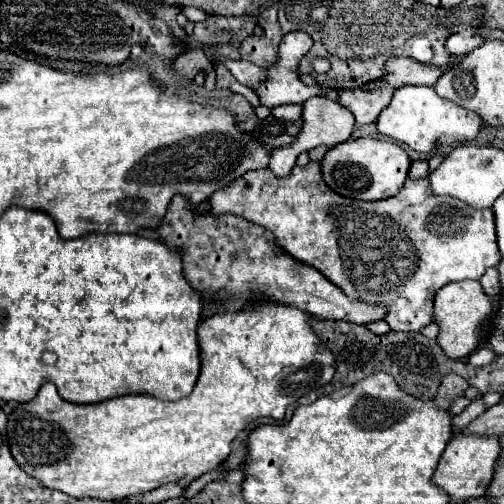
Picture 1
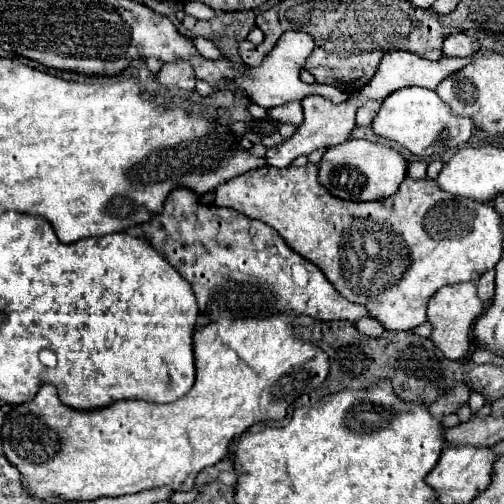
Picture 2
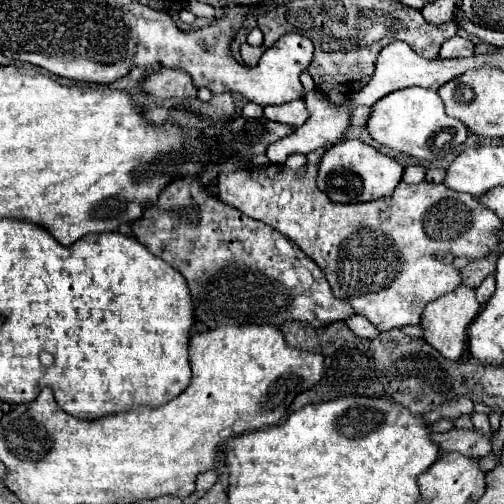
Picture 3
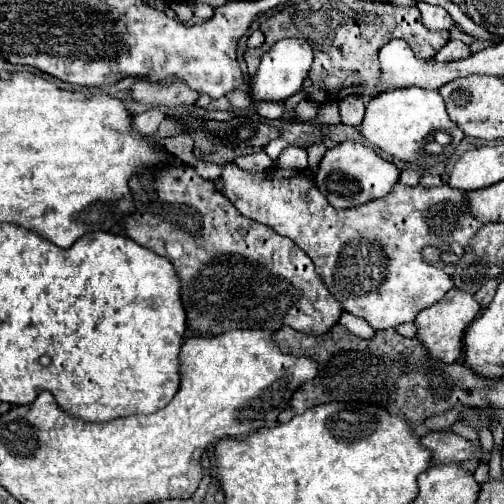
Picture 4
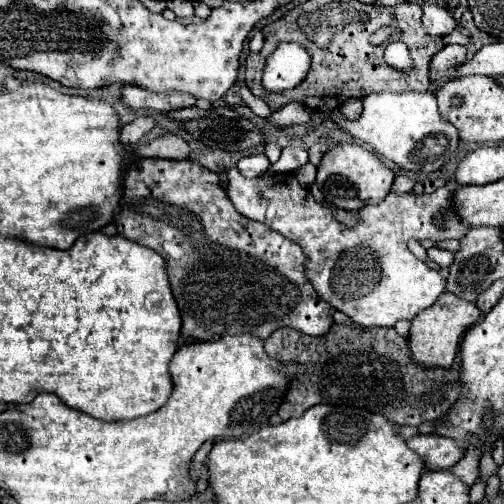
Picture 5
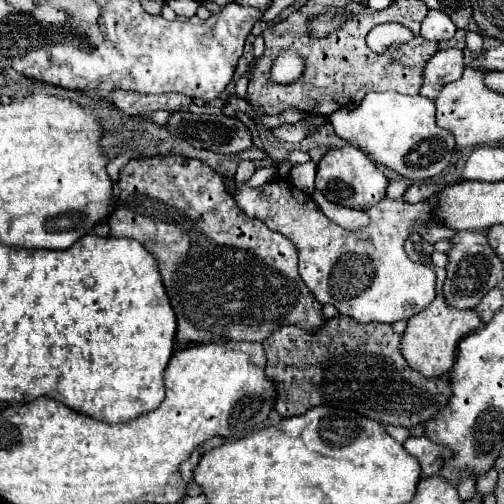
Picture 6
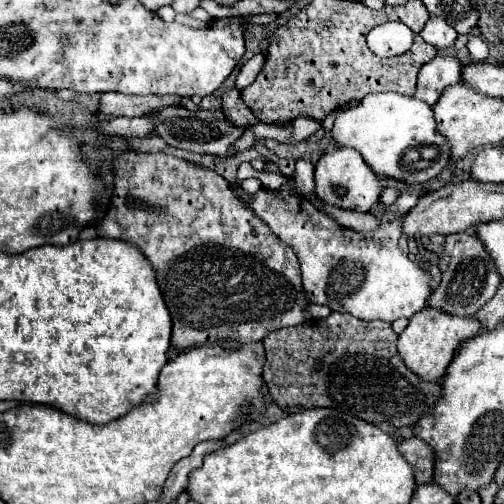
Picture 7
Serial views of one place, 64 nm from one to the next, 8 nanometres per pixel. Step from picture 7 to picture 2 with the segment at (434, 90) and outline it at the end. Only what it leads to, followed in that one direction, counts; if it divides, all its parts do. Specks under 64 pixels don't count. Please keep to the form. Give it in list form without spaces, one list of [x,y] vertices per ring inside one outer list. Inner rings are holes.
[[[464,32],[452,34],[444,40],[444,56],[472,56],[480,50],[480,42],[474,36],[468,36]]]

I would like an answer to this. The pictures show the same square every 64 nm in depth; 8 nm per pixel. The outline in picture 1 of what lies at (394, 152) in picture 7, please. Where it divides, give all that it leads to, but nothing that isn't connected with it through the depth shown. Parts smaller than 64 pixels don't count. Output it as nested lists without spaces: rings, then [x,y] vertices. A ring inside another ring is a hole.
[[[402,86],[400,90],[394,90],[390,104],[380,112],[376,120],[376,130],[380,134],[386,134],[396,142],[406,144],[420,154],[428,154],[430,150],[438,150],[450,144],[474,140],[480,126],[480,116],[476,116],[474,112],[466,112],[450,100],[440,98],[430,86]]]

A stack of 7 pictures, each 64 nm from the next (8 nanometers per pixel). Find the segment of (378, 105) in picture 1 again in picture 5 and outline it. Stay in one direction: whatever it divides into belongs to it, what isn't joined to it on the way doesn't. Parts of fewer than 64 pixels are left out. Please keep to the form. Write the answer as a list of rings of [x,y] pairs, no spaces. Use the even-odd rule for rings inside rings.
[[[358,98],[346,100],[346,102],[340,106],[340,112],[342,112],[344,116],[348,116],[348,118],[360,116],[360,112],[362,112],[362,100],[358,100]]]

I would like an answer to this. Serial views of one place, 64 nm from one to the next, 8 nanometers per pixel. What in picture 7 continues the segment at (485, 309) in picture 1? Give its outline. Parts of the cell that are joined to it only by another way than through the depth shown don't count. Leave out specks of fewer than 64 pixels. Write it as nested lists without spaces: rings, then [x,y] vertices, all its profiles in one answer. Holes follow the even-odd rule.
[[[424,308],[422,312],[414,314],[410,318],[410,324],[406,330],[398,336],[398,354],[402,356],[404,364],[426,382],[438,382],[448,364],[452,362],[456,350],[462,342],[474,338],[480,332],[480,322],[476,318],[462,318],[462,316],[448,316],[434,308]]]

